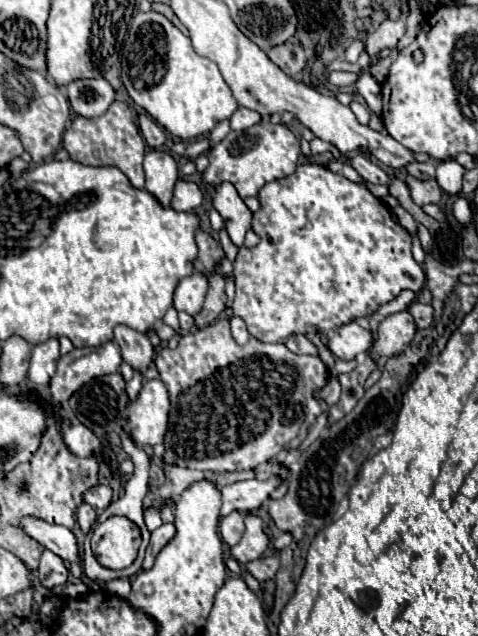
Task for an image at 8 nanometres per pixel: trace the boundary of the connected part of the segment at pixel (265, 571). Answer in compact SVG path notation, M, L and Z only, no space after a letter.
M270 555L270 557L260 557L256 561L250 561L244 565L248 573L252 573L258 581L266 581L266 579L272 579L280 567L280 559L276 555Z

